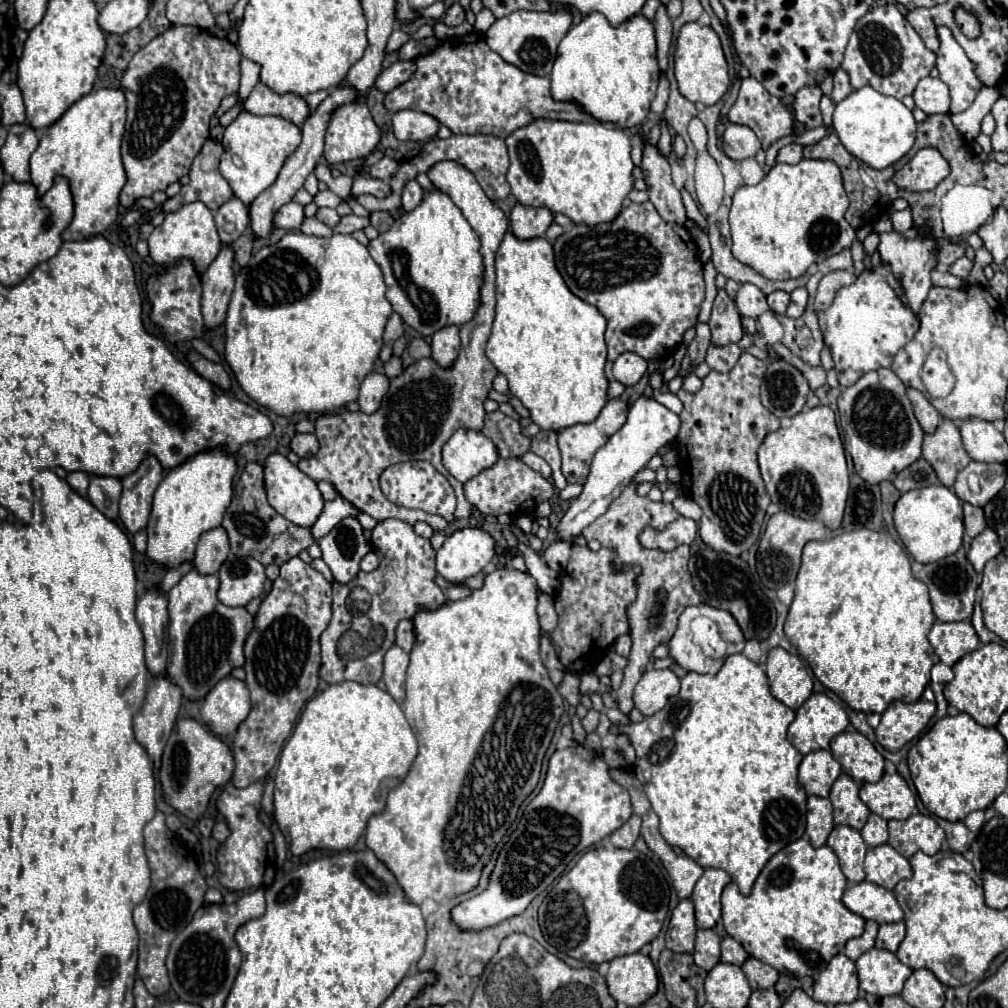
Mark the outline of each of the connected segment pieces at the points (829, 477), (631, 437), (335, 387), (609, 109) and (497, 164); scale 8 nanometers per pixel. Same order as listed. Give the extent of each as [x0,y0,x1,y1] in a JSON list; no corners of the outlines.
[[759,406,850,530],[557,396,679,542],[225,232,393,416],[551,12,661,128],[357,134,511,212]]

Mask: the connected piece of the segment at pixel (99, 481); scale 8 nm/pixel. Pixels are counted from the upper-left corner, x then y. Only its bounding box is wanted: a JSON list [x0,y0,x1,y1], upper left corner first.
[89,476,121,520]

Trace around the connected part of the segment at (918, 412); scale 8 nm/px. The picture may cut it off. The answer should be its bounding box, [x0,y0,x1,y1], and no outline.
[907,388,941,432]

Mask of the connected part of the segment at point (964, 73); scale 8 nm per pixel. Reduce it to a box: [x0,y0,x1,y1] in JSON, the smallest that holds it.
[937,26,983,114]

